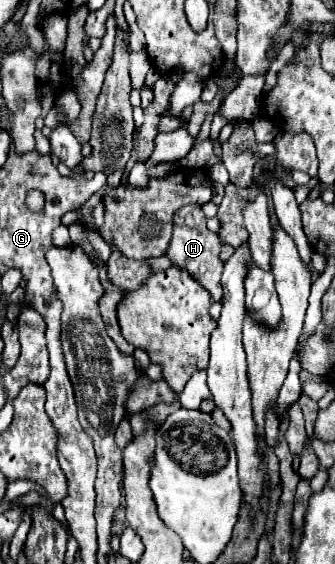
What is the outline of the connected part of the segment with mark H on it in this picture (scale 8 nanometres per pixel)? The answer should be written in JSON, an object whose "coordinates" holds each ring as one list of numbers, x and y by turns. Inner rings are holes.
{"coordinates":[[186,205,186,207,178,209,174,215,174,235,172,235,172,243,166,251,166,257,170,257,176,267,186,269,204,289,208,289,212,295,212,301,220,301,222,299,220,277,222,277,224,265,222,265,218,253,220,253,222,245,224,243,220,241,220,237,216,233,208,231,202,209,198,205]]}

